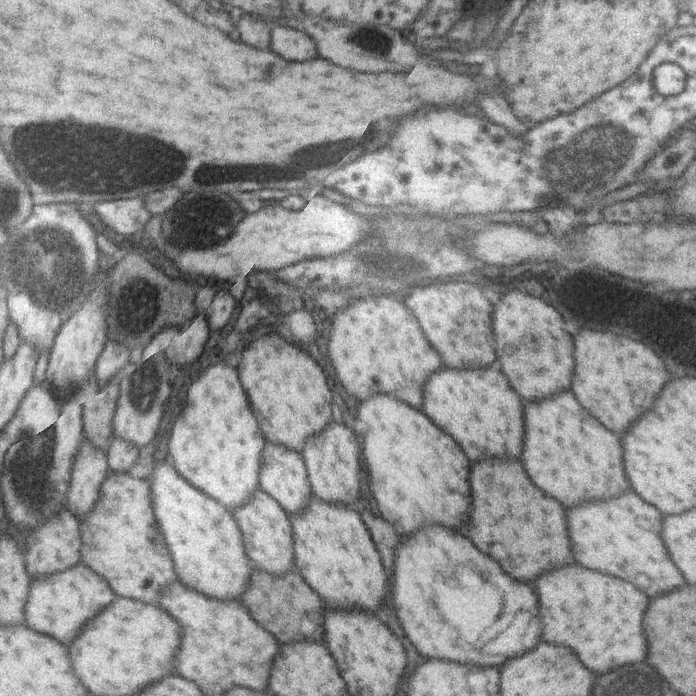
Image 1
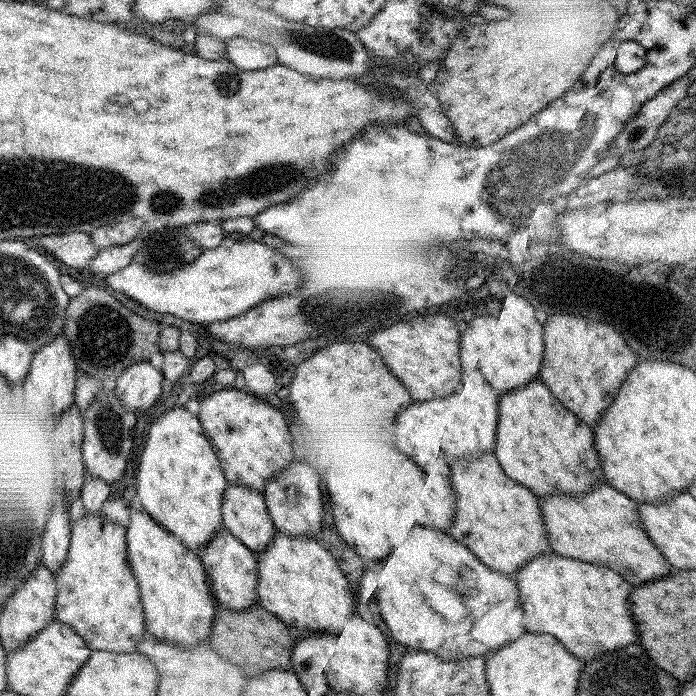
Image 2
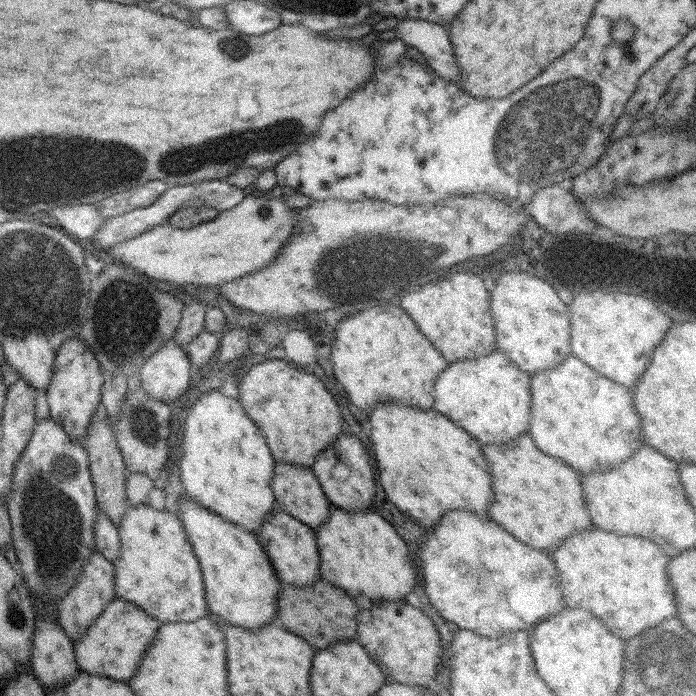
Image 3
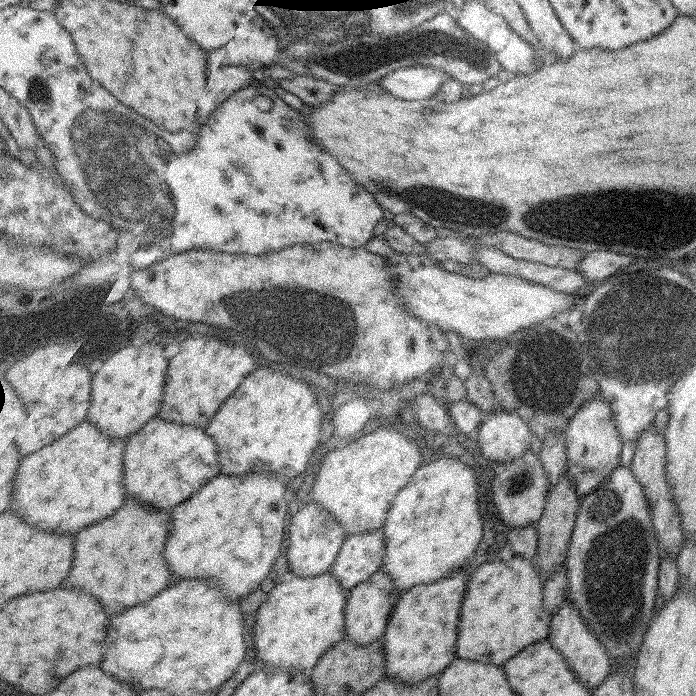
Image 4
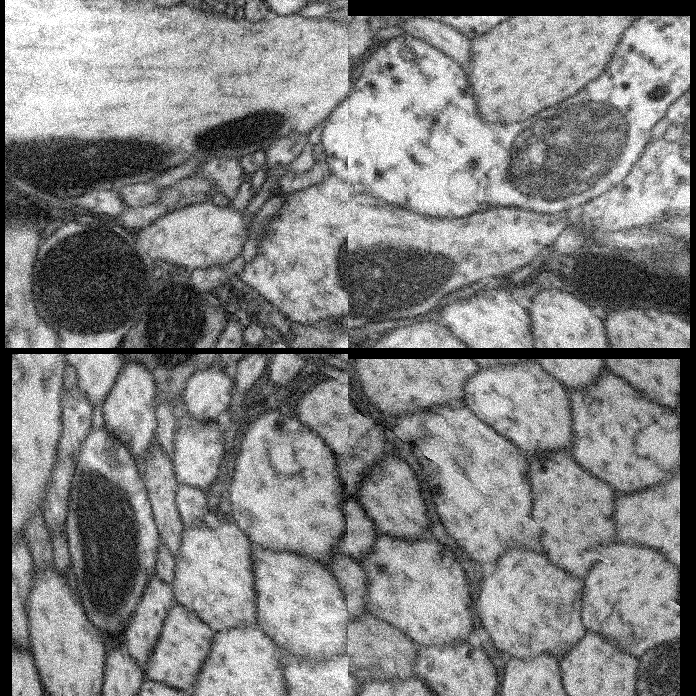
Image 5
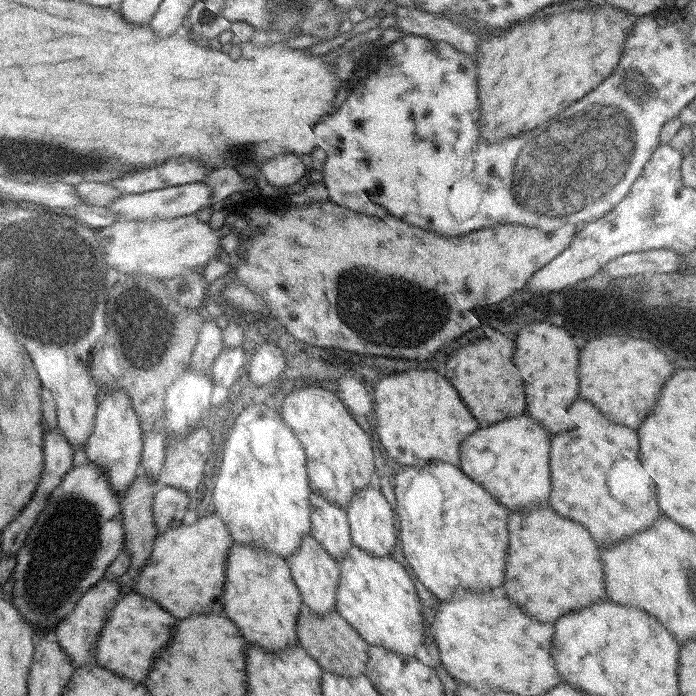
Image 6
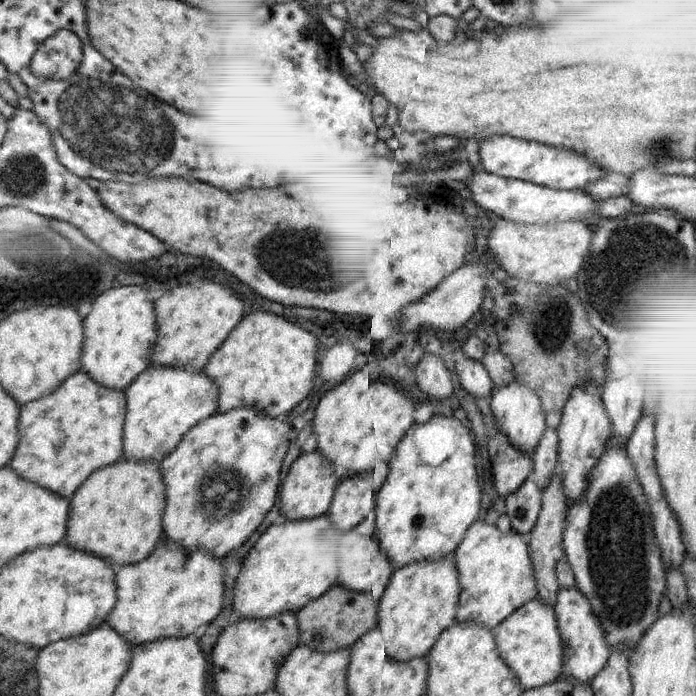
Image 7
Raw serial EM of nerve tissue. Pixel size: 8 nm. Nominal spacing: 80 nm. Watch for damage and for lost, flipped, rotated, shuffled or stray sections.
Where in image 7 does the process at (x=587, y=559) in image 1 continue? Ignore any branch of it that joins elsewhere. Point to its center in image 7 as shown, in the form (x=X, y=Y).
(x=2, y=516)

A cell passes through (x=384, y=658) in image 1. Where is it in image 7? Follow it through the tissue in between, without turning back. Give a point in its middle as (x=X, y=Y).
(x=246, y=660)

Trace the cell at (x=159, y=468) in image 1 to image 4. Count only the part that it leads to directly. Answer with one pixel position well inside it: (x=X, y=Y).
(x=419, y=641)

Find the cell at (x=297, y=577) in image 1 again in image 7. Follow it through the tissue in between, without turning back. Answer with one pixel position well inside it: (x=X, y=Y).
(x=334, y=622)

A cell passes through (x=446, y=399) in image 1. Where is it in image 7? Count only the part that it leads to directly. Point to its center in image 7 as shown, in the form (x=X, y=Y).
(x=162, y=405)

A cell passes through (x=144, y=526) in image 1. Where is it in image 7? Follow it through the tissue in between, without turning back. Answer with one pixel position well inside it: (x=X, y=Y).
(x=494, y=571)

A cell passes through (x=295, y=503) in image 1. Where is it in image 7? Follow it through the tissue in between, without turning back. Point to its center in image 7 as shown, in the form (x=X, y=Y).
(x=354, y=500)

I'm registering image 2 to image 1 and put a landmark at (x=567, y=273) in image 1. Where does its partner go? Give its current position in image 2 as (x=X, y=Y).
(x=536, y=259)

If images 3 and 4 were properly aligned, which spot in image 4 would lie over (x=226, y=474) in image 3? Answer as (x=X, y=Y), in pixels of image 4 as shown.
(x=438, y=526)

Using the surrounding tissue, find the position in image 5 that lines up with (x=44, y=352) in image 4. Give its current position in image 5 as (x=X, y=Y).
(x=663, y=313)

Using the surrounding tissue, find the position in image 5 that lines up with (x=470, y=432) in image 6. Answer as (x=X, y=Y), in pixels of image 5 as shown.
(x=479, y=379)

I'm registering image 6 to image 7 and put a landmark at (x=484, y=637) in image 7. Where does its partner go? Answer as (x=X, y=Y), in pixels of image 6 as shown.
(x=198, y=633)

